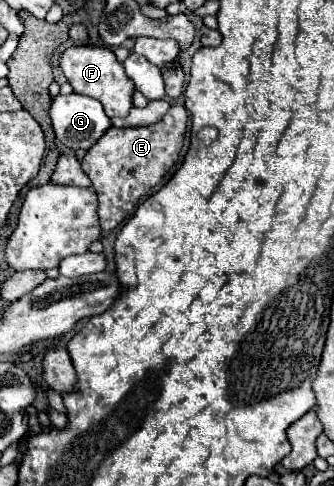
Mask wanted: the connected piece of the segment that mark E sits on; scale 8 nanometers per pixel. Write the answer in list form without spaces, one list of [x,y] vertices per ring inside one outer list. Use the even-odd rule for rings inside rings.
[[[174,103],[164,119],[148,127],[110,127],[98,143],[82,159],[82,167],[92,181],[92,189],[98,195],[100,225],[110,231],[120,225],[138,205],[138,199],[148,195],[164,175],[176,165],[180,149],[184,145],[188,111],[184,105]]]

